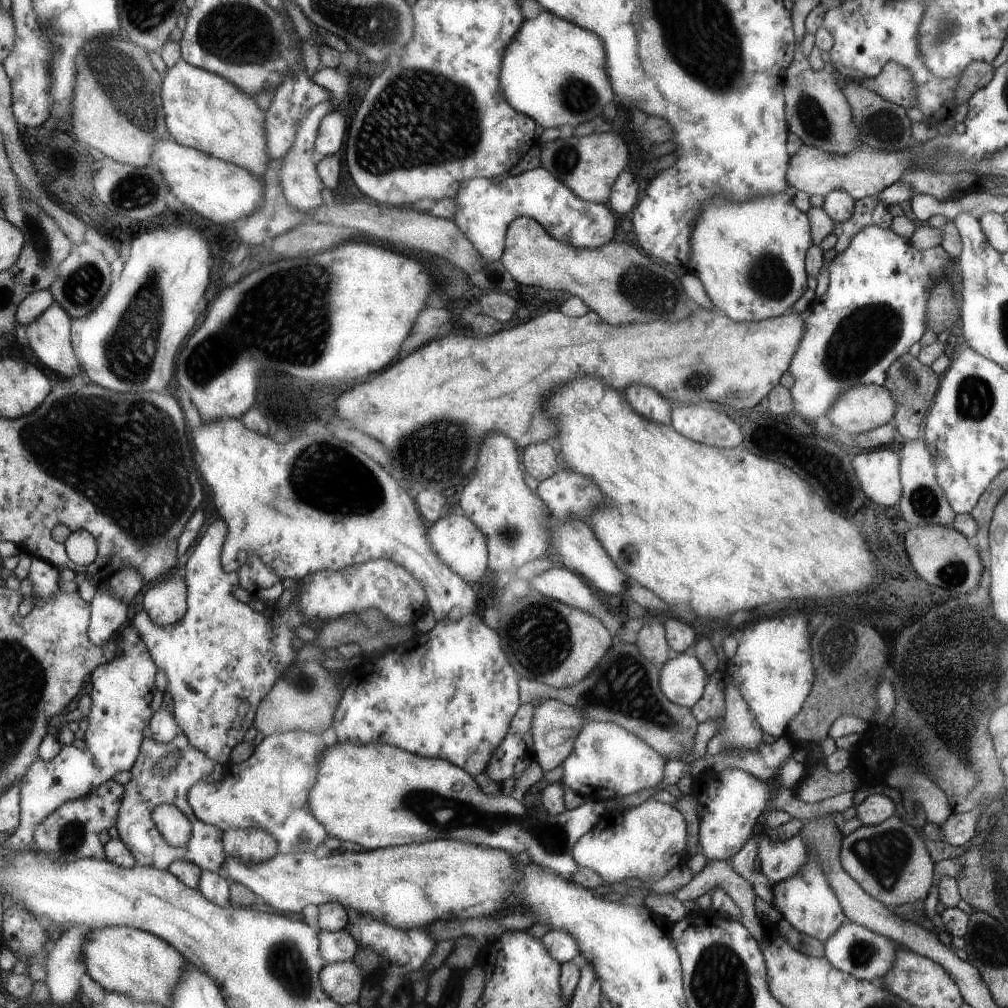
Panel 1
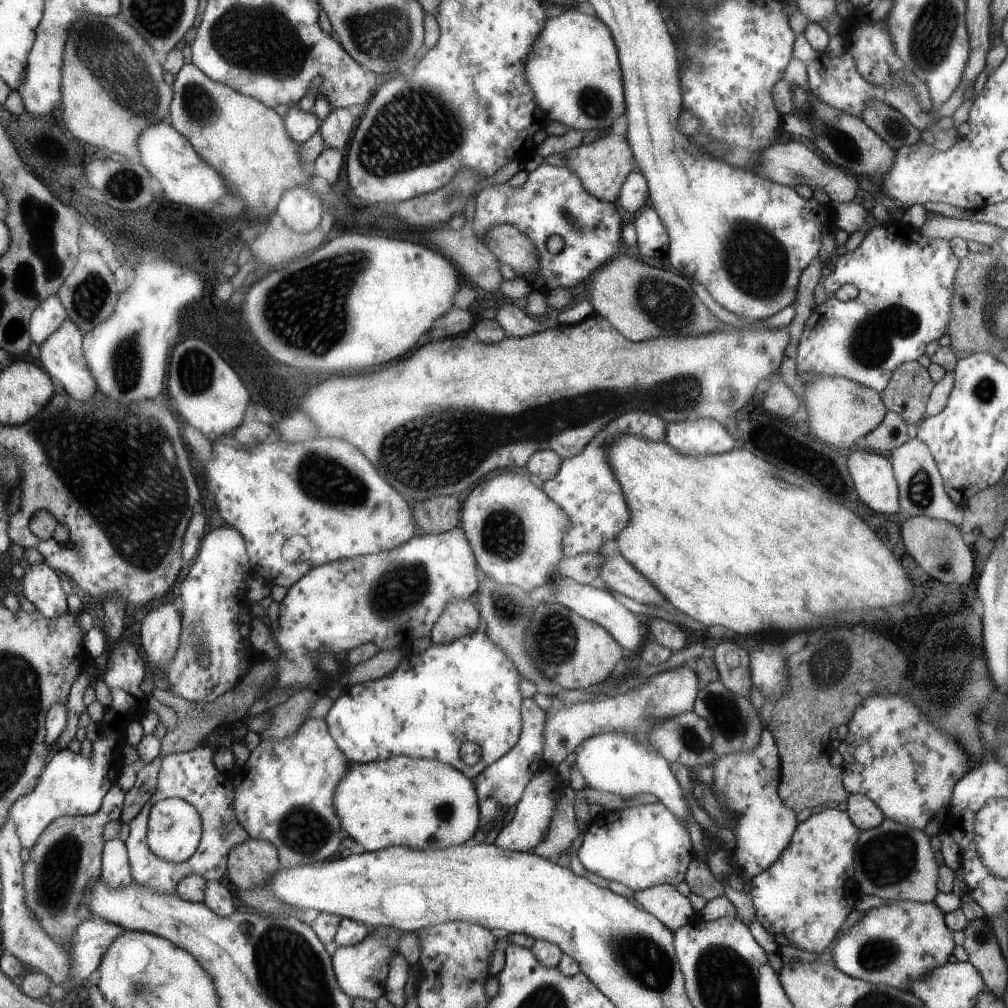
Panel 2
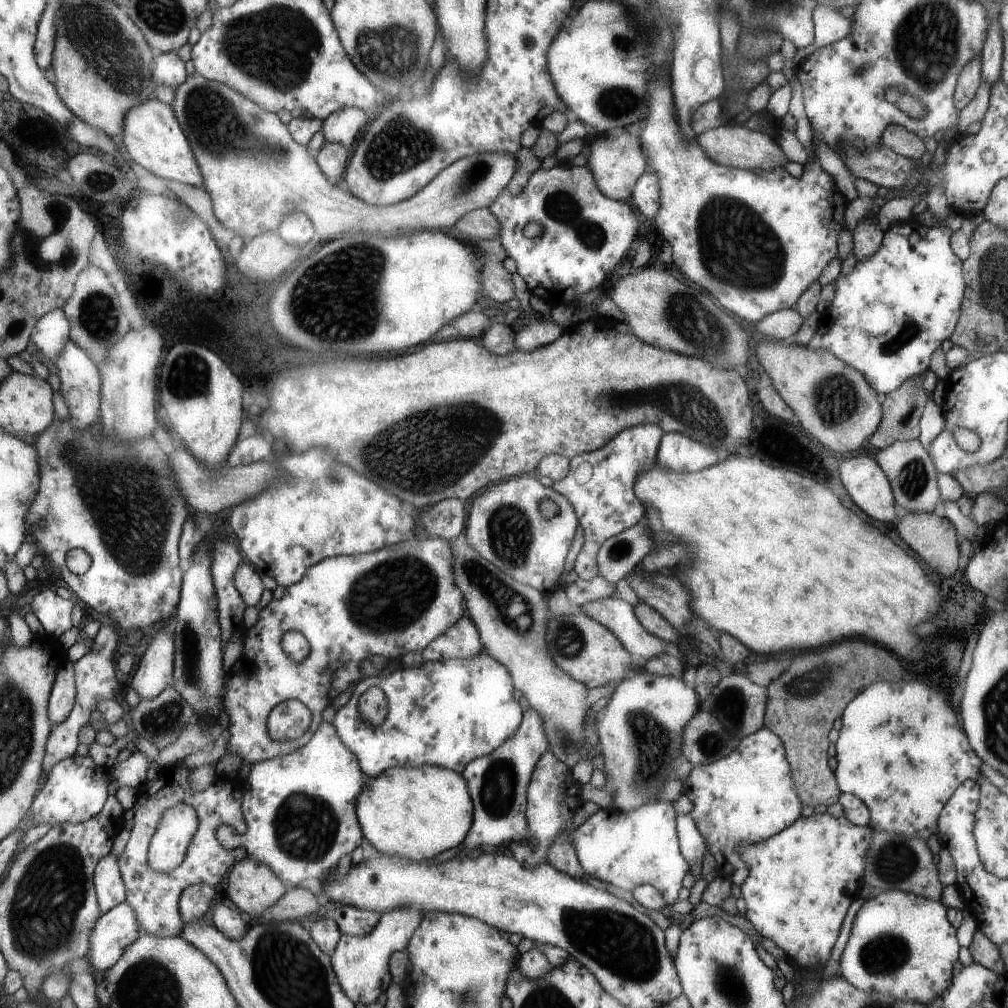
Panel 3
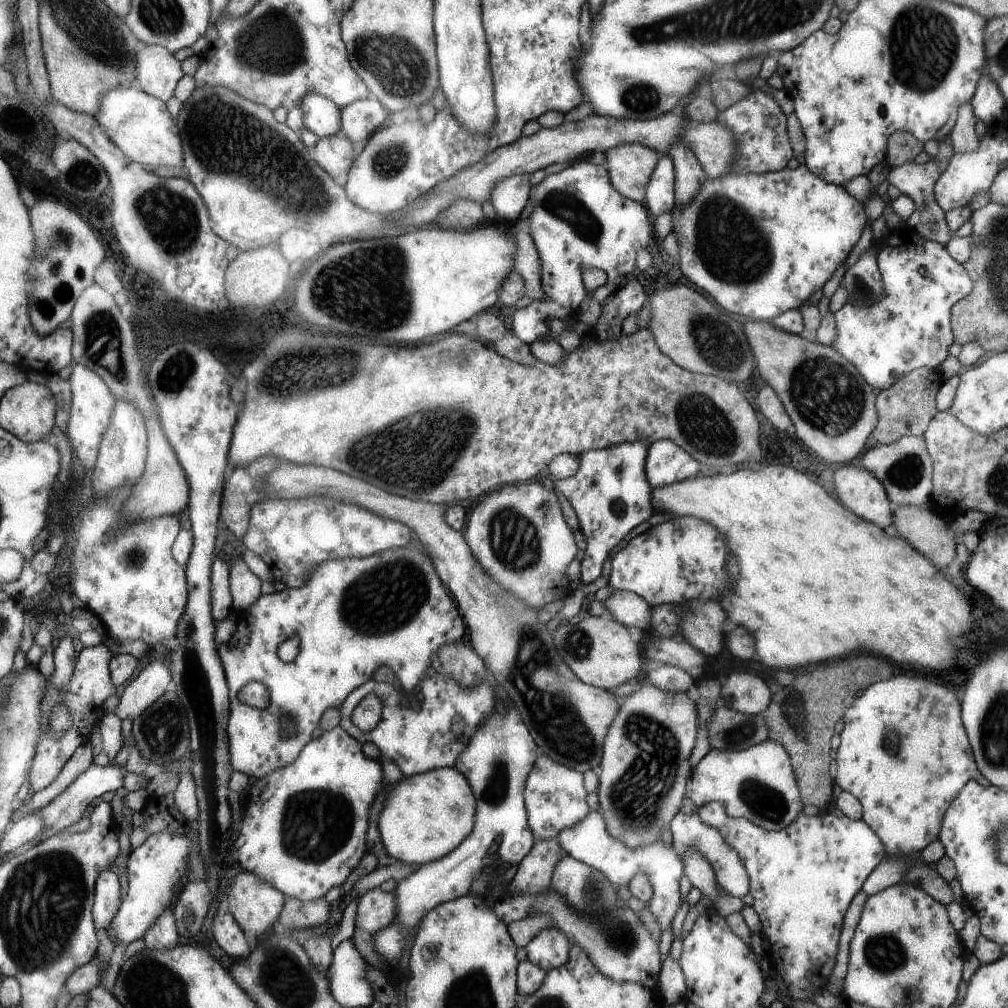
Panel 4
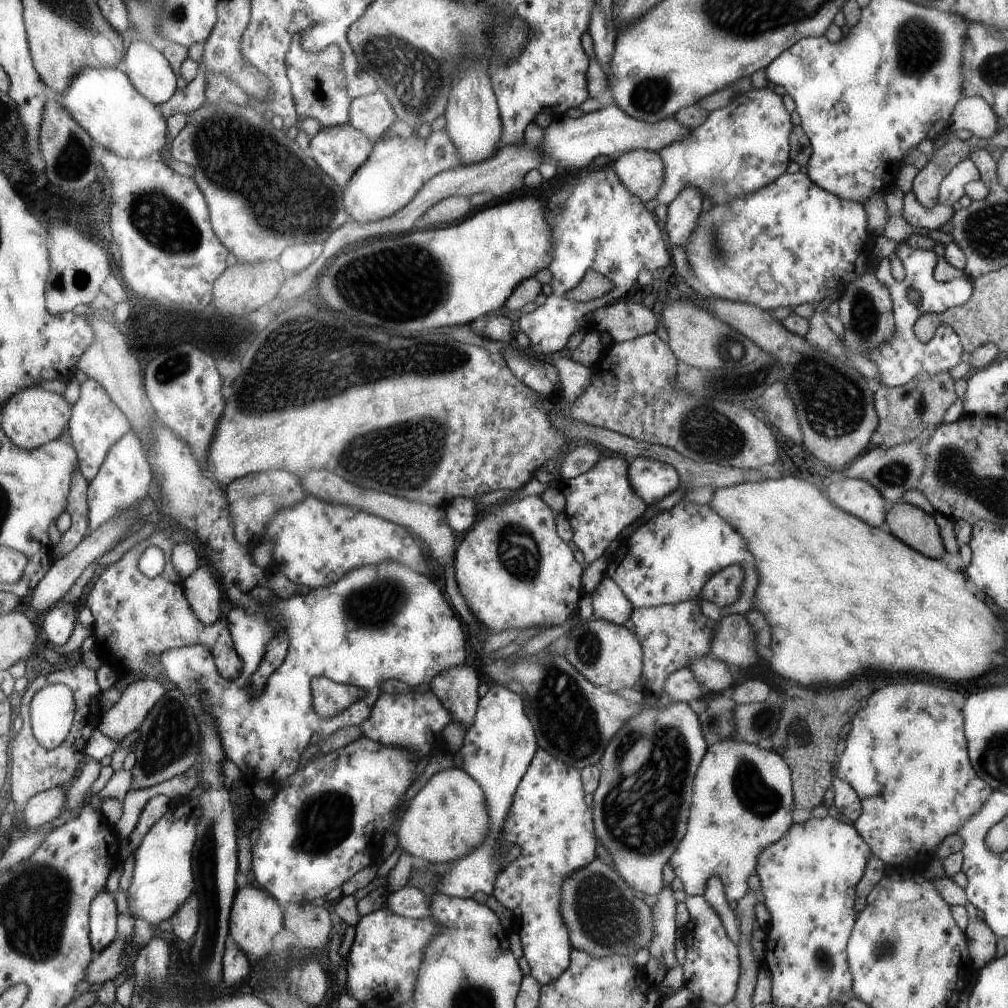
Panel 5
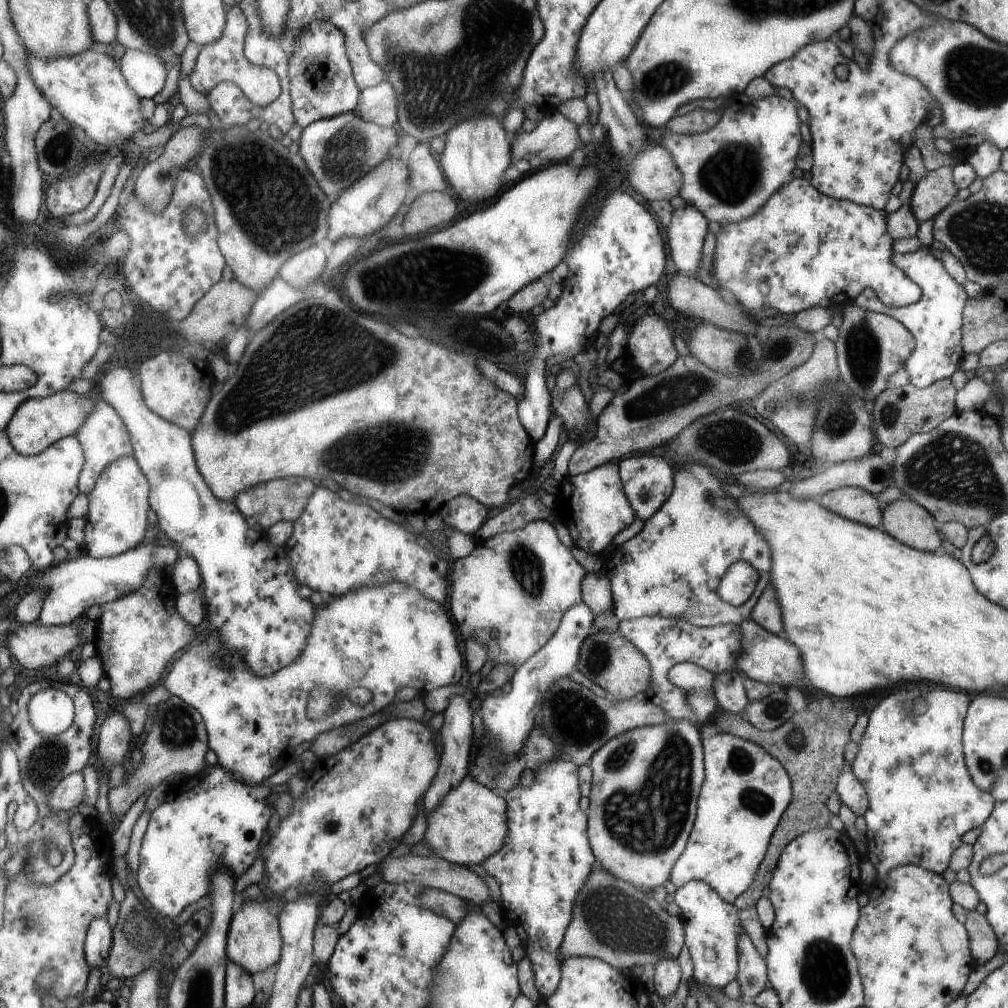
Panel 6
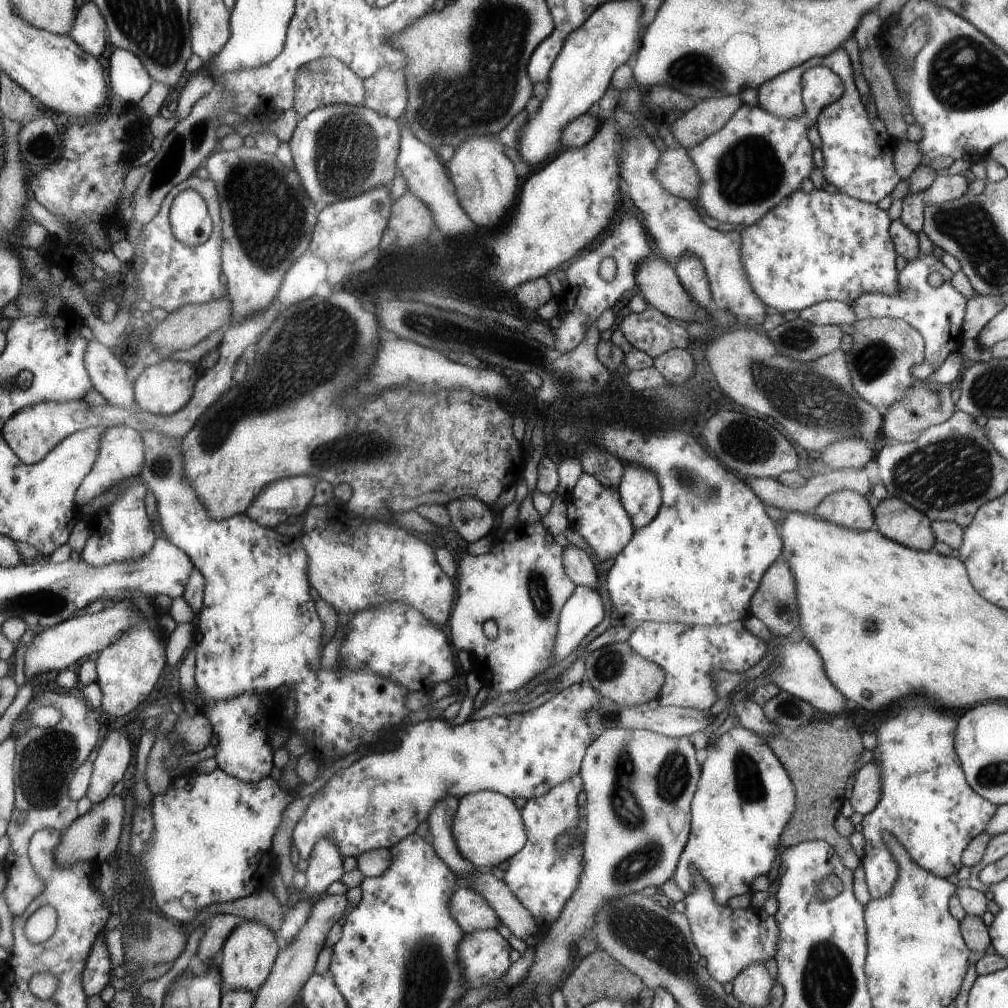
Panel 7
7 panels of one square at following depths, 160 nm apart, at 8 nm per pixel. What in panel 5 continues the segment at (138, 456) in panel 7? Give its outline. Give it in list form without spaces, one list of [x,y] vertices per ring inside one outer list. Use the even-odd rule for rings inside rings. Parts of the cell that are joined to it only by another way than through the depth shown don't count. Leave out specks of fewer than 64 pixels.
[[[89,377],[80,385],[81,396],[74,404],[68,431],[80,458],[79,468],[91,484],[100,473],[112,446],[116,445],[116,442],[119,442],[129,431],[133,430],[133,425],[124,410],[117,406],[108,390],[98,380]]]

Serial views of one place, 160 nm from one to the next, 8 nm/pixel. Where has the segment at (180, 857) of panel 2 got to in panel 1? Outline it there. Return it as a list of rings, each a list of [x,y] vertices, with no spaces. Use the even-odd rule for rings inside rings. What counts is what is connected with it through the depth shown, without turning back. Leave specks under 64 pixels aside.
[[[173,804],[157,806],[153,811],[153,820],[157,828],[169,844],[173,846],[187,846],[193,836],[191,820]]]

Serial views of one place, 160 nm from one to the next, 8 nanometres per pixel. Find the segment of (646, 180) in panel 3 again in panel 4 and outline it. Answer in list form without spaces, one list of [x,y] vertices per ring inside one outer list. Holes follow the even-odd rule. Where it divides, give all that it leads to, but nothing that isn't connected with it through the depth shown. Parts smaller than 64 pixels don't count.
[[[661,155],[649,177],[644,196],[645,206],[654,217],[670,212],[675,202],[675,166],[672,158]]]

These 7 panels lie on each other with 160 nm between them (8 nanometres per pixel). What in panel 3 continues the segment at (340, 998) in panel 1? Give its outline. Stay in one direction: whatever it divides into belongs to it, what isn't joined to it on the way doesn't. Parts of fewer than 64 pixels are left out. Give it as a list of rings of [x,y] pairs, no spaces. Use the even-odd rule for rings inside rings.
[[[401,907],[385,911],[380,918],[379,924],[373,932],[366,935],[342,934],[336,949],[332,954],[332,963],[340,978],[341,988],[356,1003],[365,1005],[373,1004],[381,998],[381,994],[391,983],[391,976],[387,969],[389,954],[395,950],[405,950],[412,934],[419,928],[423,914],[413,910],[413,907]]]

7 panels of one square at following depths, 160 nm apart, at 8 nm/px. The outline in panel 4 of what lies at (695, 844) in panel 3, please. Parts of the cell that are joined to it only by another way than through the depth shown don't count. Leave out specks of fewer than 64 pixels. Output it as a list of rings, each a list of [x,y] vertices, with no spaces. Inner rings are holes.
[[[687,849],[683,862],[684,875],[689,879],[690,885],[697,888],[701,895],[707,896],[713,904],[718,894],[714,872],[708,860],[694,849]]]

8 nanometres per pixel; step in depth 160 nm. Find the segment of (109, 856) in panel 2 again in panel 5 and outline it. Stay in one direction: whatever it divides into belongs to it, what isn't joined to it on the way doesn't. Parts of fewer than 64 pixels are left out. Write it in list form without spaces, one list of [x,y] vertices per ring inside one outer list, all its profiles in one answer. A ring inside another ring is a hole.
[[[103,891],[93,901],[90,914],[90,937],[96,954],[105,950],[117,937],[117,904]]]

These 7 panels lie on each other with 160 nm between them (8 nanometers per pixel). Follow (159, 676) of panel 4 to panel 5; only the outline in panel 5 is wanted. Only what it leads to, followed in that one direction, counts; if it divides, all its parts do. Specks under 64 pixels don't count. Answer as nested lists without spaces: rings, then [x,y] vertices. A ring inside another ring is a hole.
[[[143,676],[126,688],[118,702],[104,713],[99,728],[118,743],[125,740],[133,730],[140,728],[167,691],[161,684],[161,678],[151,680]]]

